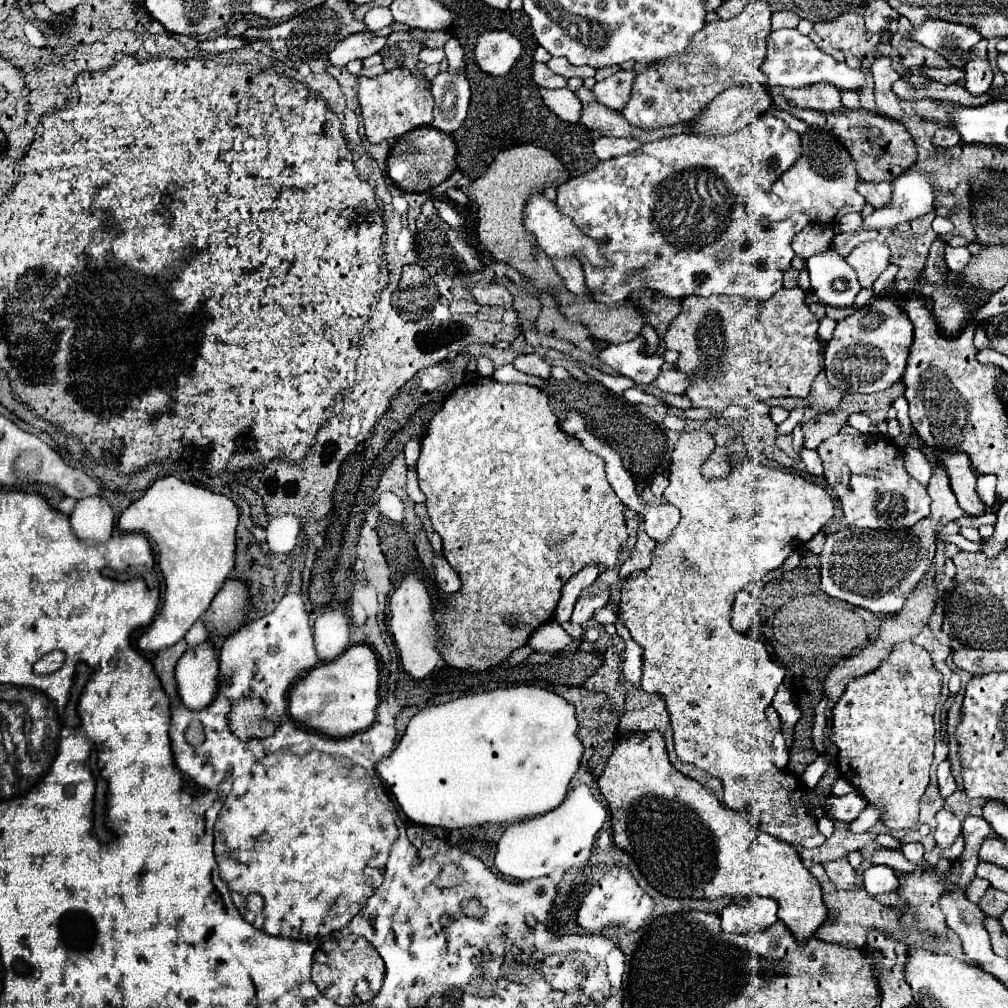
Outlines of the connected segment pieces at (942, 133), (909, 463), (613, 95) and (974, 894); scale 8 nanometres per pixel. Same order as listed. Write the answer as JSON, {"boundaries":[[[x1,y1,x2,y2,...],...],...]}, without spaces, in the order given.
{"boundaries":[[[939,128,935,134,933,134,933,146,935,148,943,148,943,150,947,150,947,148,953,148,953,146,957,146,959,144,959,134,955,132,955,130,951,130,951,128]],[[906,447,903,451,905,469,911,472,911,476,915,478,919,483,929,484,931,476,933,476,933,470,935,466,927,460,927,456,919,449,913,449]],[[633,70,631,72,617,72,607,80,601,80,593,86,595,98,599,104,613,108,613,110,623,110,627,100,631,98,631,88,633,88]],[[975,878,971,880,971,888,967,888,967,898,971,902,981,902,981,898,985,896,985,892,991,888,991,884,983,878]]]}

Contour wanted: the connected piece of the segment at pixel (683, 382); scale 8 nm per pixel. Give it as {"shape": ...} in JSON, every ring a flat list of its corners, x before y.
{"shape":[[671,368,671,370,663,370,653,384,667,394,683,394,689,384,689,378,679,368]]}

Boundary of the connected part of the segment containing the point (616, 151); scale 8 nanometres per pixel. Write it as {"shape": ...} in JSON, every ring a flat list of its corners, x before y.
{"shape":[[599,138,593,148,595,148,595,156,599,160,609,160,609,158,639,150,641,142,633,140,633,138]]}

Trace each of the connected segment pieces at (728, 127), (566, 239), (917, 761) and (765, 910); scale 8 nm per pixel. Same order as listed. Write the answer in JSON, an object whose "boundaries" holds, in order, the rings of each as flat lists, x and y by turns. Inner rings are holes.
{"boundaries":[[[733,86,715,96,703,114,693,120,693,134,729,134,741,130,745,124,771,108,771,96,765,86]],[[531,194,529,202,527,202,527,210,525,210,527,218,525,218,525,228,535,234,537,238,537,244,541,246,541,250,549,256,549,258,555,258,555,256,565,256,565,254,571,254,571,256,583,256,587,258,593,266,607,266,607,260,601,256,595,240,591,240,589,236,585,236,569,216,563,216,559,214,557,206,553,202,549,202,543,194]],[[903,642,895,646,891,656,875,672,853,680,833,708,833,740,839,748,839,770,869,804,887,808,881,816,887,828,913,828,919,822,919,812,907,812,907,808,913,810,913,806,919,806,919,798,929,784,929,766,935,750,933,714,941,696,941,678,943,674,933,666,925,648]],[[747,898,741,902,733,902,721,910,721,926,723,932,729,934,753,934,767,930,775,924,779,904,771,898]]]}

